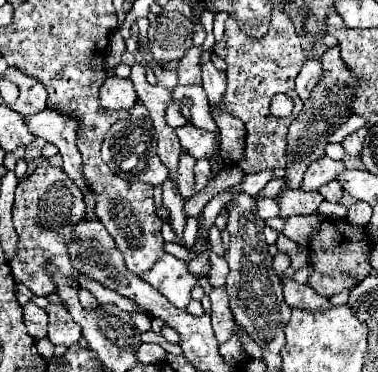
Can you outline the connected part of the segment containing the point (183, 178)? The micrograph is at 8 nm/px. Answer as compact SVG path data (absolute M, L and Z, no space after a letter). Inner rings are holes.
M184 152L180 154L180 168L178 168L178 190L180 190L180 196L184 200L190 200L196 196L196 190L194 190L194 168L196 160L192 160L192 156L184 156Z

